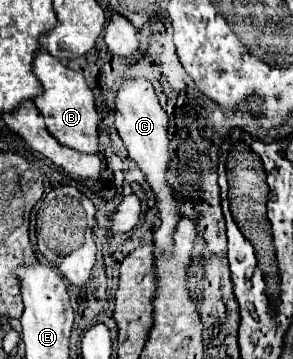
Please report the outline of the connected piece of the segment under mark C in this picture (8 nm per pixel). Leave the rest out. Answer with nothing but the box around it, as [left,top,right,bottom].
[113,77,179,251]

